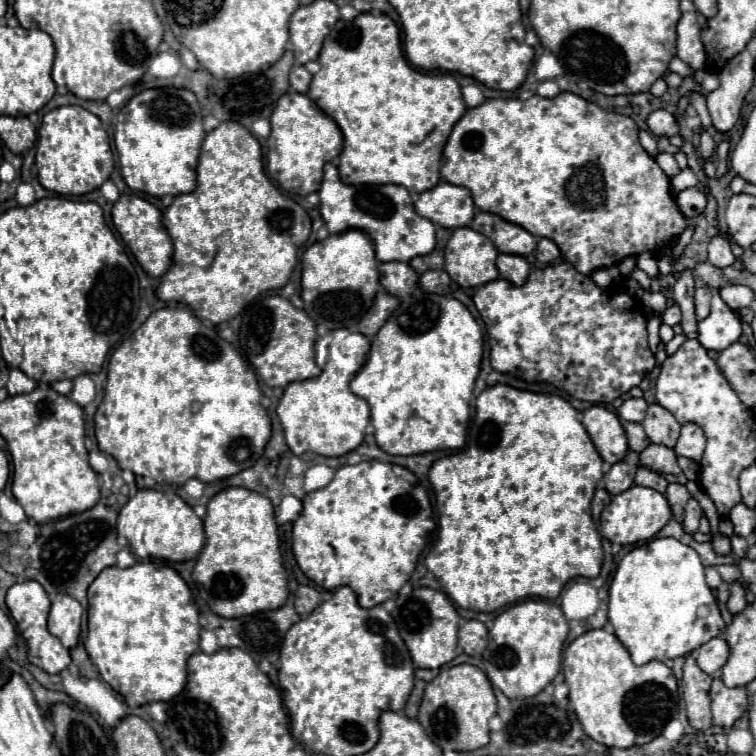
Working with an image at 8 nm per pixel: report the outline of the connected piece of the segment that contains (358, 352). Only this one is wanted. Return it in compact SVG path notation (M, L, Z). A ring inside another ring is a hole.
M334 329L328 331L326 337L316 340L315 359L322 373L316 379L290 383L276 409L284 427L286 443L294 455L312 451L322 457L340 457L362 443L366 435L364 429L370 421L370 407L348 389L348 383L366 363L368 351L370 339L350 329Z

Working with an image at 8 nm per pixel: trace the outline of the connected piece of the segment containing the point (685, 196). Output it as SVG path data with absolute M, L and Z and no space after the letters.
M688 187L684 191L680 191L676 195L676 203L680 207L680 211L684 213L684 217L696 217L704 211L706 207L706 193L698 187Z

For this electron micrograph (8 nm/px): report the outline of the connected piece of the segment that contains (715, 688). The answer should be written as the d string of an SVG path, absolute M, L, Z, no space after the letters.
M714 679L712 689L712 719L714 725L730 729L736 719L740 719L748 707L748 697L744 687L726 687L720 679Z

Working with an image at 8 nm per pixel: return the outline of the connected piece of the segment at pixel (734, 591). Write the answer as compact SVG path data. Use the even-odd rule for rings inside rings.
M732 583L732 587L730 587L730 599L728 599L728 611L732 613L732 615L736 615L736 613L740 613L740 611L744 611L746 609L746 591L744 591L744 587L740 585L740 583Z

